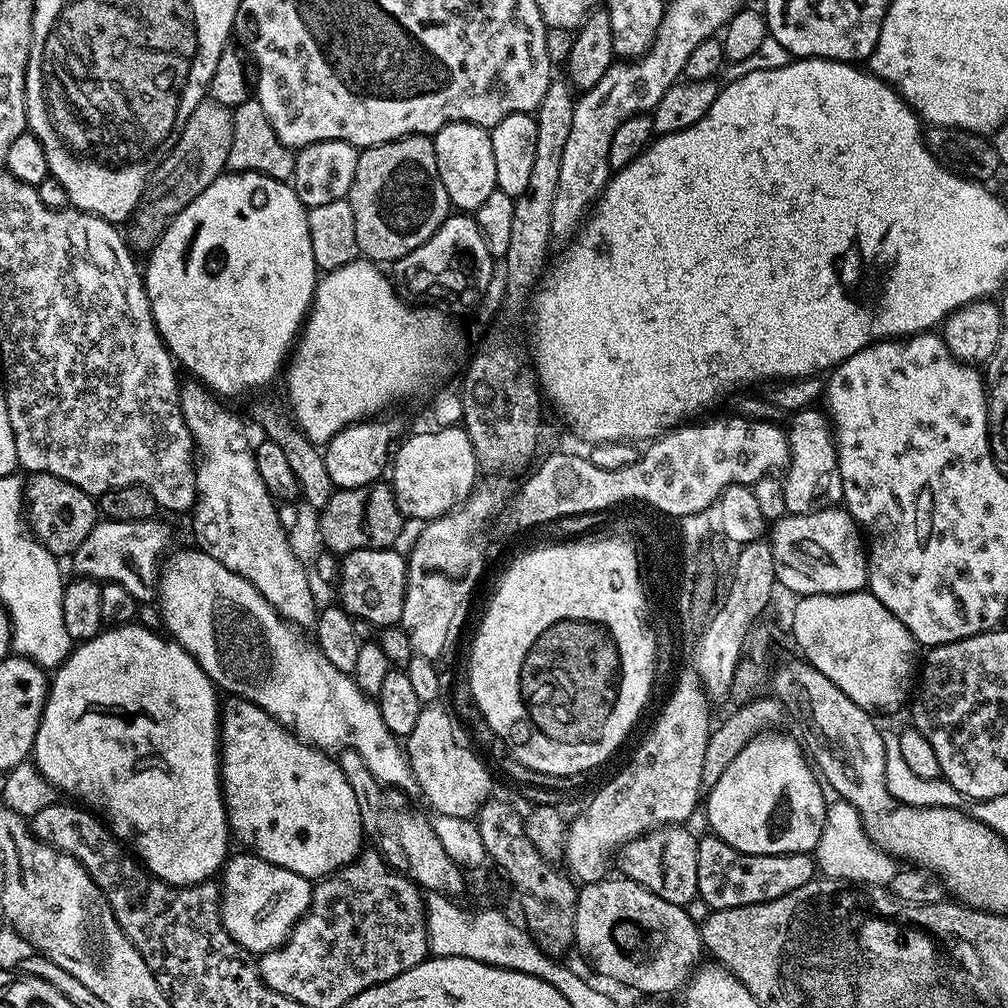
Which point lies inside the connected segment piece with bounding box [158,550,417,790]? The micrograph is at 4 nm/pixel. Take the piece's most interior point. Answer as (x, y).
(243, 645)

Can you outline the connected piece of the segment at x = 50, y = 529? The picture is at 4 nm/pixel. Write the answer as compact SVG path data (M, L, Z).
M34 472L27 477L24 485L24 512L32 535L57 558L75 552L82 542L86 542L90 530L98 523L98 504L93 497L78 486L45 472Z

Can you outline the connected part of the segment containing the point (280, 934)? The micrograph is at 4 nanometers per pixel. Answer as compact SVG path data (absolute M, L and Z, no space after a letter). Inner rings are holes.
M255 854L244 856L229 855L219 877L220 889L220 922L224 929L247 952L263 954L283 944L285 938L292 933L294 925L306 914L312 901L313 881L306 876L294 874L294 870L286 870L282 866L274 866Z

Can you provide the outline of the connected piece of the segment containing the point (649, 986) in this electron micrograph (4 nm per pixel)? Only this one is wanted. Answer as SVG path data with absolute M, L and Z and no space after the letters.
M605 878L593 884L585 884L577 891L574 914L575 951L580 951L592 963L592 968L598 975L640 992L636 994L679 993L691 980L702 960L698 924L691 920L684 906L666 902L666 898L658 898L658 894L646 886L627 878L612 879Z

